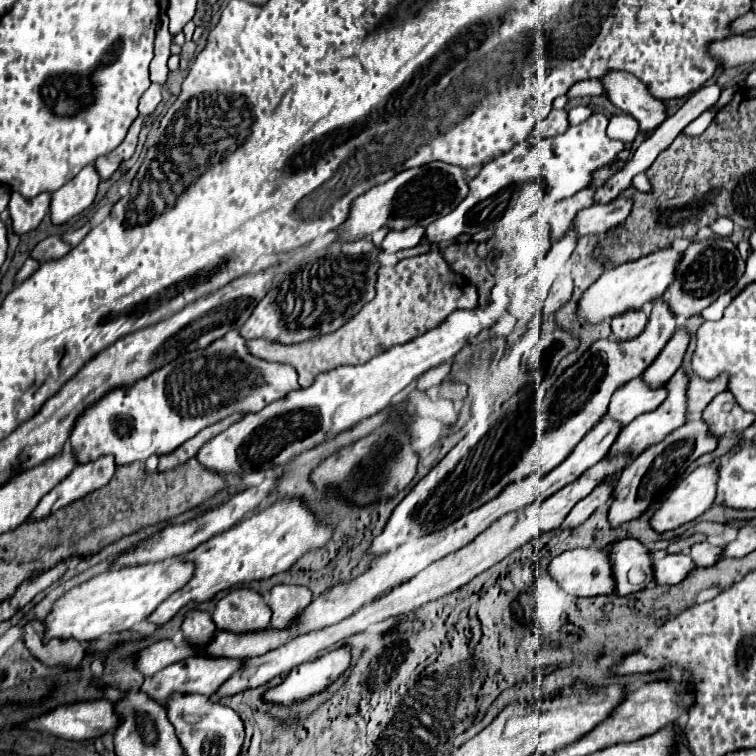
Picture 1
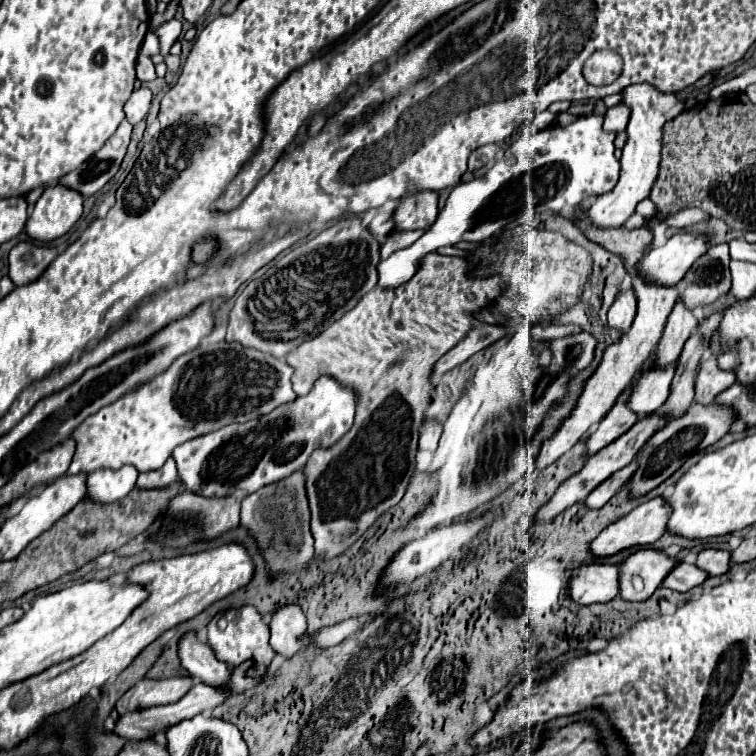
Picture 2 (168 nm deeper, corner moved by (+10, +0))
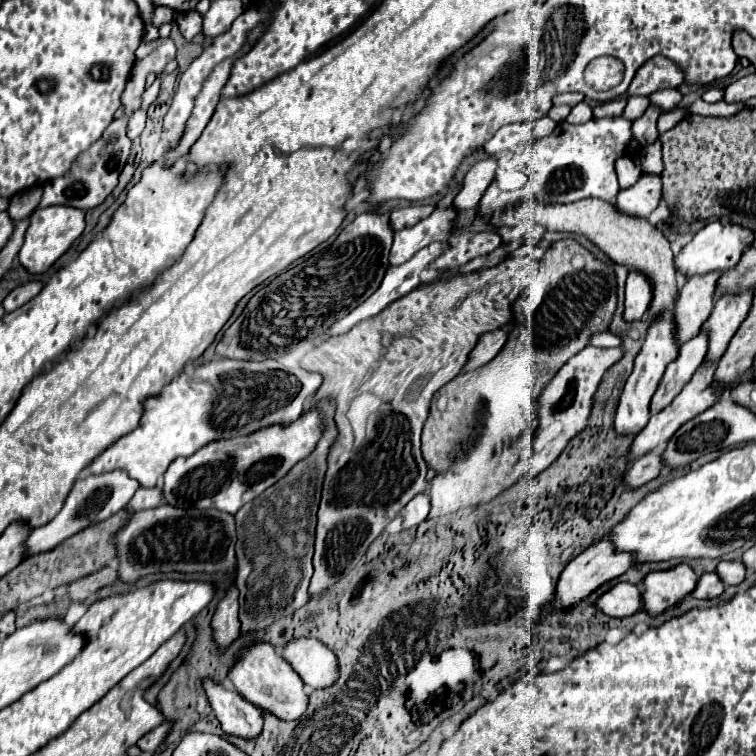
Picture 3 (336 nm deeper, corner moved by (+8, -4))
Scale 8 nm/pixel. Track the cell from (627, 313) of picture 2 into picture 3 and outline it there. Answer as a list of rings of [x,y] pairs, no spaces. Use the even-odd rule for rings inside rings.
[[[630,271],[626,281],[626,321],[640,321],[652,303],[652,283],[640,271]]]

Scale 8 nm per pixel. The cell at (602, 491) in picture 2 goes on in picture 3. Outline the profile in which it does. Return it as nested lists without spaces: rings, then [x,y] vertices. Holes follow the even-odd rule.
[[[660,445],[652,453],[646,453],[644,457],[636,459],[632,469],[626,473],[624,481],[628,481],[628,485],[632,485],[636,489],[636,487],[656,479],[662,473],[662,469],[666,467],[664,459],[662,459],[662,451],[664,451],[664,445]]]

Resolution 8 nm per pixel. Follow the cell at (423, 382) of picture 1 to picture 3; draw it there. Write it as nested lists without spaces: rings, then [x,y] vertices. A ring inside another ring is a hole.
[[[502,329],[492,331],[492,333],[484,333],[484,337],[480,337],[476,349],[472,351],[472,361],[468,361],[468,365],[464,367],[464,371],[478,369],[478,367],[486,365],[488,361],[492,361],[498,355],[498,351],[504,347],[506,337],[508,335]]]

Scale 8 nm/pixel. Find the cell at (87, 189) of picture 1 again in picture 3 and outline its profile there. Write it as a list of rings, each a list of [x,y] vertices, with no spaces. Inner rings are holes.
[[[54,205],[48,209],[40,209],[36,213],[32,213],[30,217],[30,227],[26,231],[26,239],[24,245],[18,253],[20,265],[30,273],[30,275],[42,275],[44,271],[48,271],[48,267],[62,257],[72,243],[82,235],[84,231],[84,211],[80,209],[72,209],[72,207],[62,207],[62,205]]]

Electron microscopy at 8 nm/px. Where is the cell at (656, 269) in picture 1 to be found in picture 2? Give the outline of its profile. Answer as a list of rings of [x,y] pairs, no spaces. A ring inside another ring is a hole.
[[[680,233],[668,239],[662,247],[652,247],[638,263],[636,273],[648,285],[676,285],[686,269],[706,253],[708,243],[700,233]]]

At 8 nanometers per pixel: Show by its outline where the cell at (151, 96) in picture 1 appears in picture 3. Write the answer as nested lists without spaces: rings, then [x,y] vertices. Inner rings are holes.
[[[138,109],[138,111],[130,117],[130,121],[128,121],[128,137],[130,137],[130,139],[136,139],[136,137],[142,133],[144,123],[146,123],[146,113],[144,113],[142,109]]]

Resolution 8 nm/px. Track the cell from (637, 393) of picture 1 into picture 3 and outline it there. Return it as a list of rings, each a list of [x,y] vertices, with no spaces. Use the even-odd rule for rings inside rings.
[[[698,333],[690,341],[686,341],[680,347],[680,355],[676,361],[672,361],[652,397],[650,403],[650,415],[656,415],[664,407],[672,403],[672,399],[680,393],[680,389],[690,381],[694,371],[700,367],[708,351],[708,333]]]

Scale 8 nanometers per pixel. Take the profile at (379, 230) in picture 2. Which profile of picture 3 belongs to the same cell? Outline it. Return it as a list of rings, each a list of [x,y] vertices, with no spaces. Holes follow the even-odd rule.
[[[410,205],[410,207],[404,207],[404,209],[396,209],[396,211],[390,213],[392,229],[400,231],[404,227],[412,227],[418,221],[426,219],[432,211],[434,211],[432,205]]]

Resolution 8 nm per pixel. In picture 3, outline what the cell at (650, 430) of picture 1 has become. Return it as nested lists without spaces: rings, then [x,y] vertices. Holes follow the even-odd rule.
[[[746,289],[740,293],[724,293],[716,301],[712,315],[702,325],[702,329],[710,335],[706,361],[718,361],[724,355],[730,339],[734,337],[734,333],[738,331],[738,327],[742,325],[744,317],[752,307],[752,297],[754,289]]]

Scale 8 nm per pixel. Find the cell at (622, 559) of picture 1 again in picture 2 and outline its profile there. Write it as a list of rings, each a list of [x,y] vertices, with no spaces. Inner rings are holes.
[[[656,549],[634,551],[620,563],[620,597],[626,601],[646,601],[674,565],[676,565],[676,559]],[[632,573],[638,573],[644,579],[642,591],[634,591],[630,583]]]

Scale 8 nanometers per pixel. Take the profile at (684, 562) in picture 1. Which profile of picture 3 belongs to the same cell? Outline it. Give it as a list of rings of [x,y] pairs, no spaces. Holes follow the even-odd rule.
[[[704,573],[698,581],[692,597],[696,597],[696,599],[714,599],[714,597],[722,595],[724,589],[726,587],[724,587],[722,579],[716,573]]]

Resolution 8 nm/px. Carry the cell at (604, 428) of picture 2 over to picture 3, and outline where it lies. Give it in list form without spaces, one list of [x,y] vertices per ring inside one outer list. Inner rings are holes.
[[[670,309],[662,315],[658,315],[656,321],[652,321],[652,325],[648,327],[648,337],[642,345],[642,351],[638,353],[638,357],[634,361],[634,371],[624,385],[624,391],[622,391],[618,409],[616,409],[616,431],[620,435],[642,431],[646,427],[648,419],[650,419],[650,413],[648,413],[650,399],[652,399],[668,363],[672,363],[678,357],[678,351],[680,351],[678,341],[676,341],[676,323],[672,323],[672,321],[674,321],[674,315],[672,315],[672,309]]]

